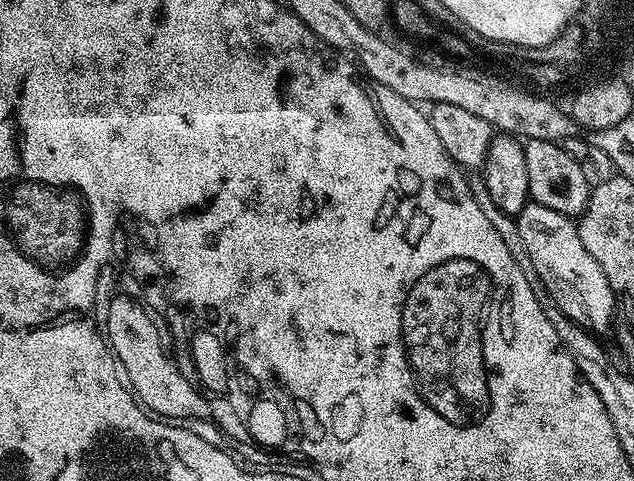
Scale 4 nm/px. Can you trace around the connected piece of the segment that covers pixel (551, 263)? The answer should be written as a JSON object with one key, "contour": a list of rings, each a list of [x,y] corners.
{"contour":[[[531,201],[514,218],[518,237],[522,237],[522,245],[526,245],[530,261],[554,305],[585,331],[599,333],[607,327],[609,330],[614,323],[618,299],[610,281],[606,281],[606,273],[602,273],[602,265],[586,253],[579,226],[569,216]]]}

